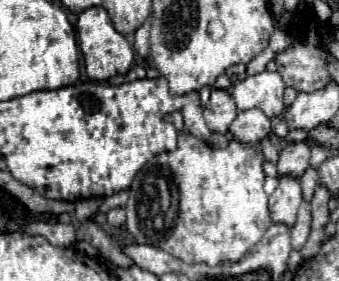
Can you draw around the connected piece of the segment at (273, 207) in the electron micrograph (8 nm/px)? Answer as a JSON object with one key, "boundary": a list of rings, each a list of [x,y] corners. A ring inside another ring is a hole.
{"boundary":[[[283,176],[279,178],[279,188],[269,196],[269,212],[275,224],[287,224],[289,228],[295,224],[297,208],[303,202],[299,178]]]}

